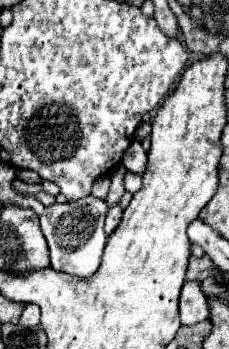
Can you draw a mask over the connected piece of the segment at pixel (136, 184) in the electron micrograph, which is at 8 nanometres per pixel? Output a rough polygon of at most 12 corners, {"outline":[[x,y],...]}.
{"outline":[[128,171],[125,190],[134,194],[142,187],[141,176]]}

